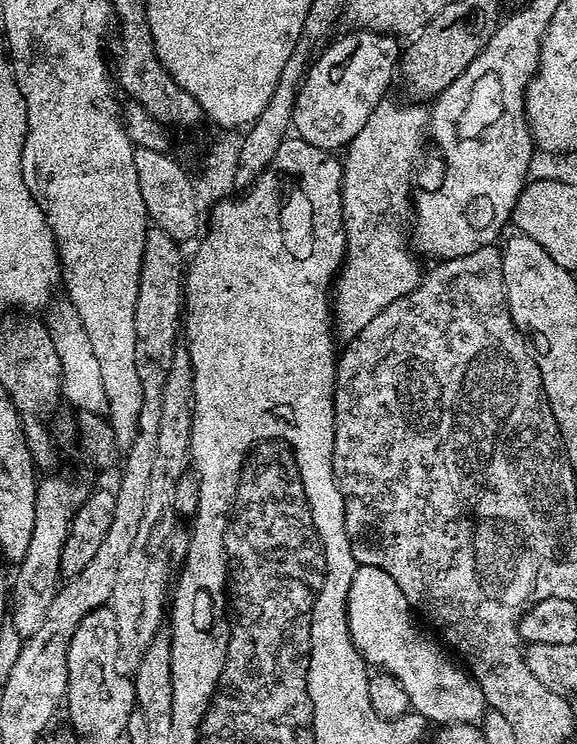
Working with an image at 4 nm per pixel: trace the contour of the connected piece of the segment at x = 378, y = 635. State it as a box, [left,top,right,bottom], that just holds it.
[348,564,486,726]

